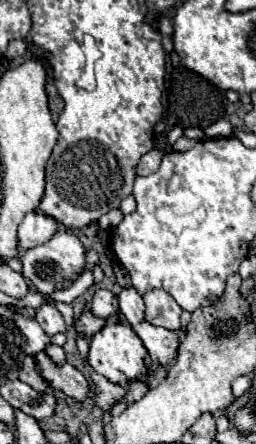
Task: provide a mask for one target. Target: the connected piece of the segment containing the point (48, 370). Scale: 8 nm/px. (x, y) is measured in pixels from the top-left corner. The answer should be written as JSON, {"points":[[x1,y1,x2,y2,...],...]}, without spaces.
{"points":[[44,352,36,354,36,364,38,364,38,370,40,370,42,378,54,390,60,390,74,400,84,400,92,392,90,380,78,368,74,368,70,364,56,366,56,364,50,362,50,358]]}

